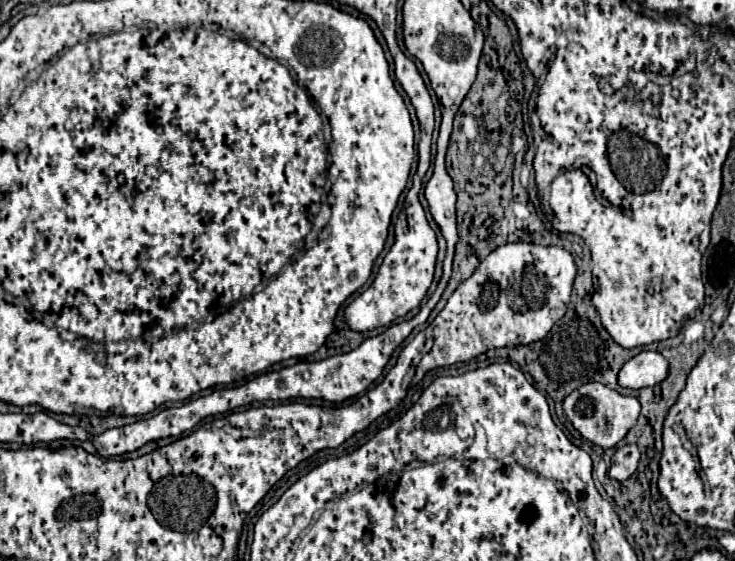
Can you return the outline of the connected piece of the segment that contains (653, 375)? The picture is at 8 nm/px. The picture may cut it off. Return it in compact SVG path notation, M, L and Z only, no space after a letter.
M642 351L632 357L618 373L618 385L630 389L654 387L668 377L668 361L658 351Z

